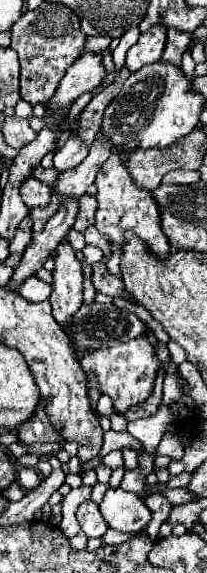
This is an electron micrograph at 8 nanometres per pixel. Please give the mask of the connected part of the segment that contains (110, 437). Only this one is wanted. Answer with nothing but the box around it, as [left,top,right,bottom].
[98,430,140,460]

